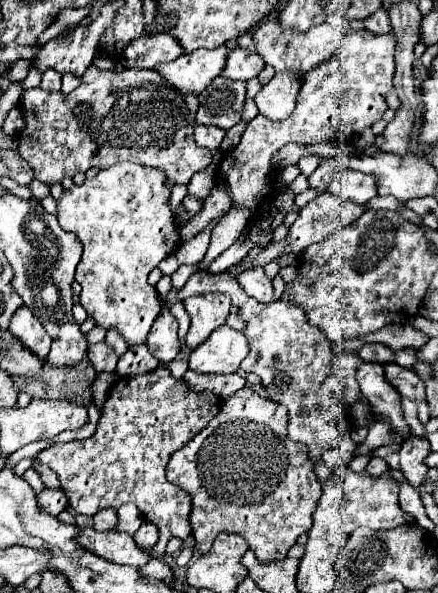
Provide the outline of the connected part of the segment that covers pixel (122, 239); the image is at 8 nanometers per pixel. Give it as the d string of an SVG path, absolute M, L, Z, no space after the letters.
M116 162L84 184L64 190L56 200L60 226L74 232L84 244L84 256L76 268L76 282L82 286L80 304L96 326L116 328L130 348L146 342L150 326L162 310L156 288L148 284L148 274L180 244L168 200L166 174L134 162Z

